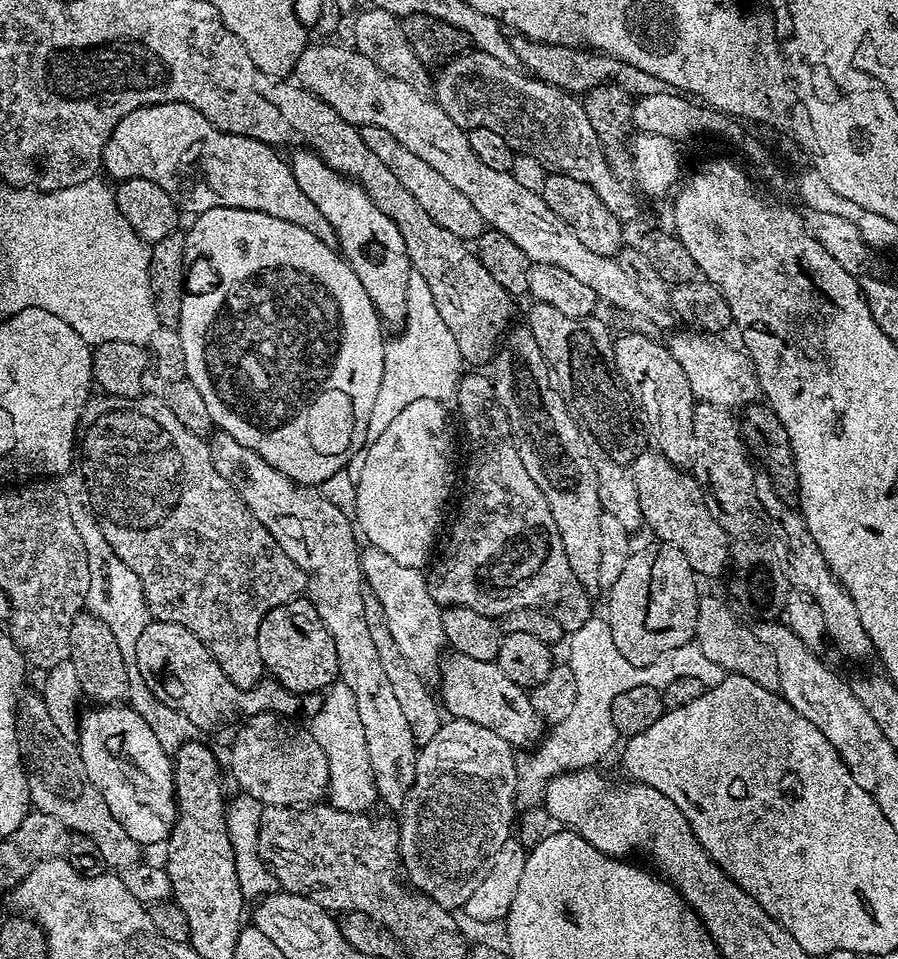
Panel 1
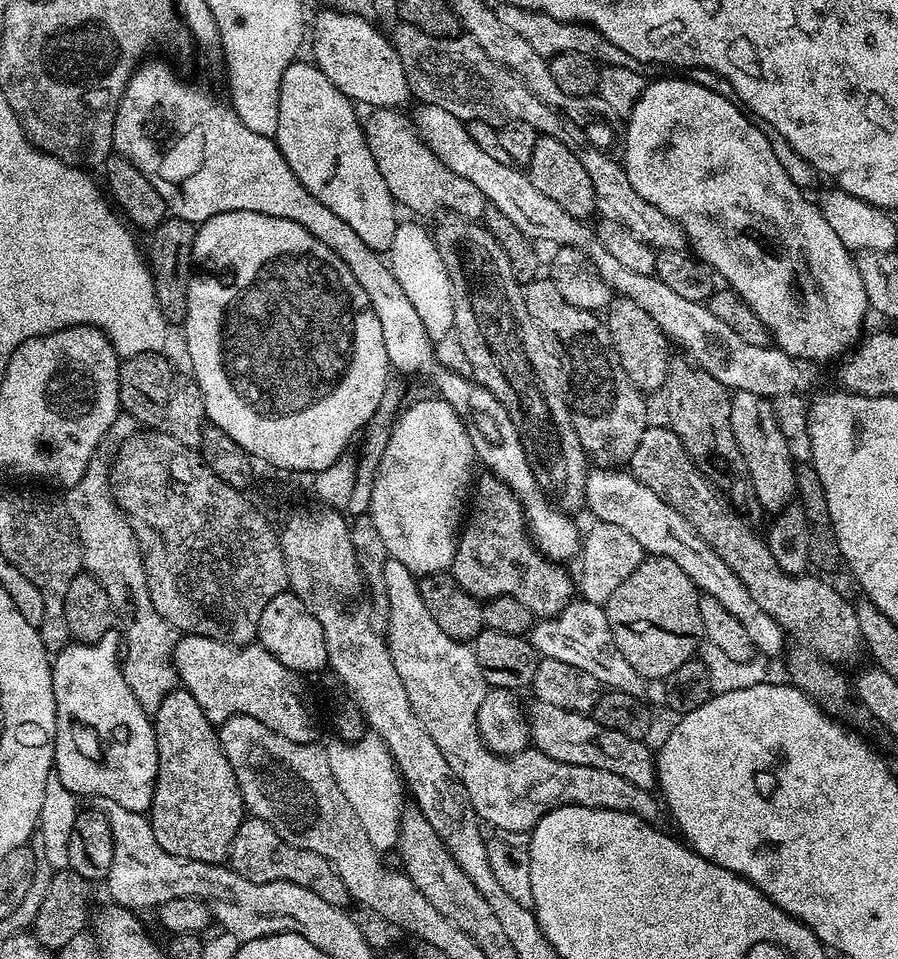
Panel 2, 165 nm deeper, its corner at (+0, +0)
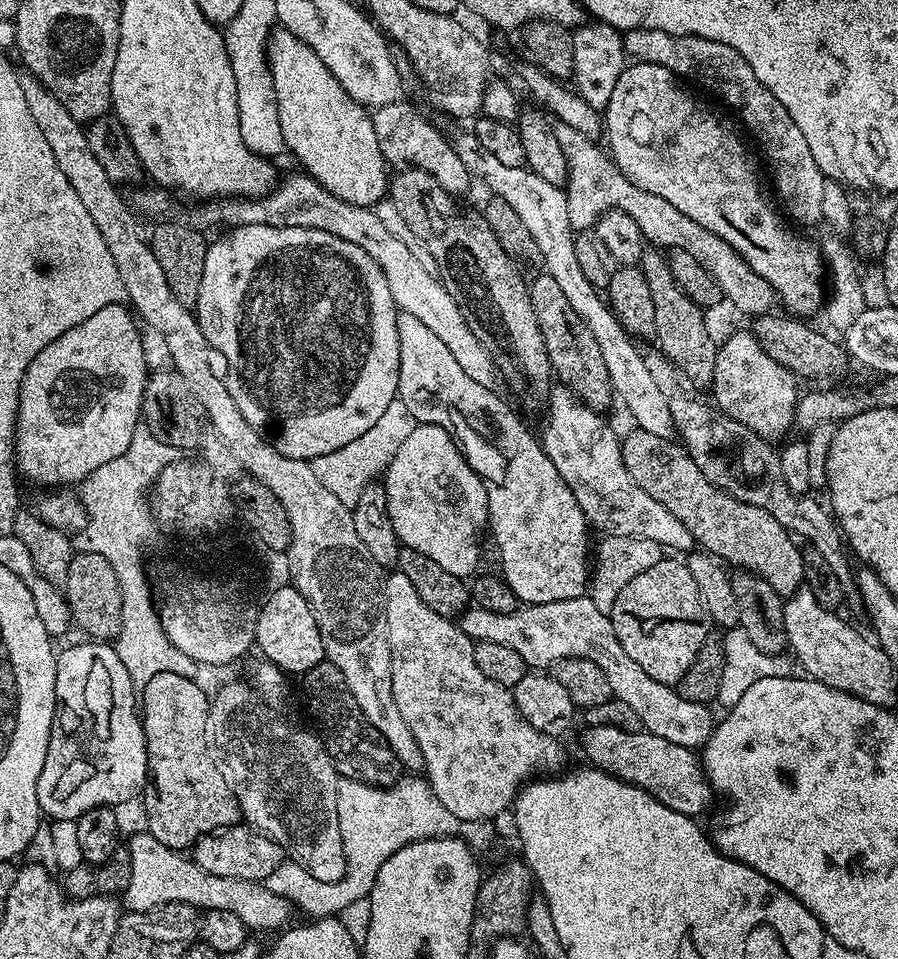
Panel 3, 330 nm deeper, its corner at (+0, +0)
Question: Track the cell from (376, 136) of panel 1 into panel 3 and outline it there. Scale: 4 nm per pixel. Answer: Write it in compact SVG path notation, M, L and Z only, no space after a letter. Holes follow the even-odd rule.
M403 99L395 100L393 104L384 104L371 113L374 134L378 137L378 146L382 149L385 161L392 166L422 170L436 179L453 196L463 197L463 192L468 188L470 174L462 163L462 158L454 154L451 139L445 133L443 136L426 117L420 116L414 105L404 103Z

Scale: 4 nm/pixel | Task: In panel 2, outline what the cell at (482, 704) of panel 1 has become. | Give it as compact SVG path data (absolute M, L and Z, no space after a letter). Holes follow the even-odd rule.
M533 699L532 705L526 708L526 723L528 725L528 738L531 747L542 754L554 758L558 762L570 762L574 766L594 766L594 770L610 770L610 774L618 774L626 778L626 782L634 782L634 786L649 790L657 787L656 782L656 757L653 749L648 749L644 740L635 740L620 734L616 730L607 729L591 715L582 712L562 710L562 706L550 706L550 702Z

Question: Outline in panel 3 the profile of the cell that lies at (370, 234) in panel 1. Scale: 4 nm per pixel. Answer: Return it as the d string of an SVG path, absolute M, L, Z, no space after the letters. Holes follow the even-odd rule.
M277 27L273 31L272 39L268 41L268 64L272 68L284 147L289 153L296 155L296 160L300 163L297 165L322 186L326 186L330 194L342 198L342 202L372 208L379 200L385 199L390 188L390 168L378 146L369 109L350 98L338 78L334 78L334 74L326 70L326 62L322 62L322 58L318 58L318 54L314 54L314 50L310 50L310 46L302 42L302 38L294 38L288 28Z

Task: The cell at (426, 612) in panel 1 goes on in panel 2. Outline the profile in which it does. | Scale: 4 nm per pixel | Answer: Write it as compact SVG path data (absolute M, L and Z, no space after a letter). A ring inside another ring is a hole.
M389 558L382 575L388 599L386 639L394 670L398 670L398 678L406 686L406 698L414 706L418 722L438 742L438 750L450 762L450 770L464 789L472 811L487 827L489 824L504 832L528 834L544 815L564 804L629 812L649 822L657 819L660 808L662 812L661 801L649 789L634 786L634 782L626 782L626 778L610 774L610 770L558 762L531 746L512 756L491 752L480 738L476 721L478 706L482 706L482 698L486 698L490 686L482 678L475 651L467 643L438 630L438 622L430 618L430 610L422 602L416 573Z

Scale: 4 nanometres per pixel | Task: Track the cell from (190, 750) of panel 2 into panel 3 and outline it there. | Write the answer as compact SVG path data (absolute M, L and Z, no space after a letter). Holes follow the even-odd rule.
M167 672L150 678L142 690L150 792L152 788L152 796L143 797L148 811L146 831L158 838L162 846L177 850L191 849L206 834L242 820L240 803L232 793L229 777L210 747L210 696L196 682L193 677Z

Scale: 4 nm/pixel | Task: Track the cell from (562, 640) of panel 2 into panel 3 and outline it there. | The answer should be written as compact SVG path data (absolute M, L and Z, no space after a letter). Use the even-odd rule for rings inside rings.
M591 595L562 602L529 604L517 608L514 614L490 614L490 610L472 606L459 617L458 627L474 642L485 640L510 646L510 650L522 654L524 663L532 670L547 669L562 658L586 658L606 674L613 697L626 702L638 714L643 731L653 732L658 738L693 750L703 747L710 738L714 719L708 713L709 705L686 702L673 685L654 682L654 678L650 678L650 674L646 674L626 650L622 650L622 642L618 642L614 634L609 613L598 610Z

